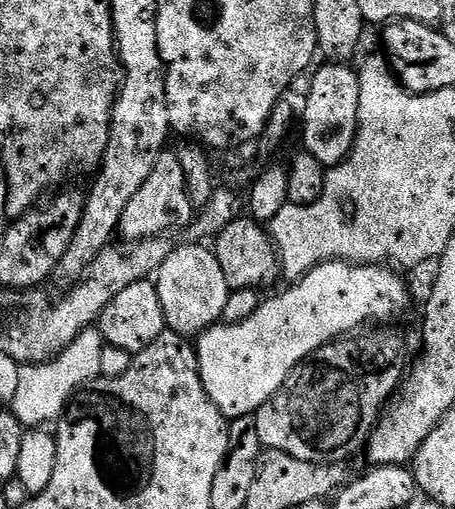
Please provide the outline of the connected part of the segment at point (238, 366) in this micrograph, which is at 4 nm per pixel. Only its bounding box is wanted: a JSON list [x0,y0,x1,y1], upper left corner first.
[195,261,408,419]

